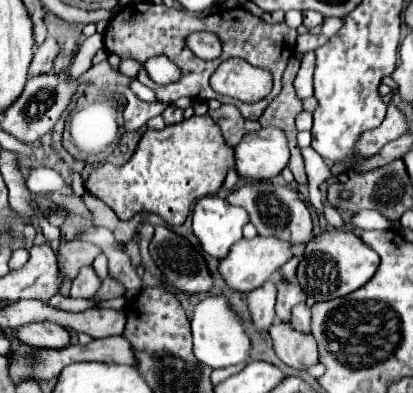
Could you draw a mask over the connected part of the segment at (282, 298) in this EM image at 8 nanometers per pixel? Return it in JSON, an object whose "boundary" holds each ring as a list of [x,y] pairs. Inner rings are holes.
{"boundary":[[[277,277],[275,287],[277,287],[277,305],[275,305],[277,319],[289,321],[291,319],[291,307],[297,305],[299,301],[305,301],[307,295],[303,293],[303,289],[299,289],[299,285],[287,283],[281,277]]]}

